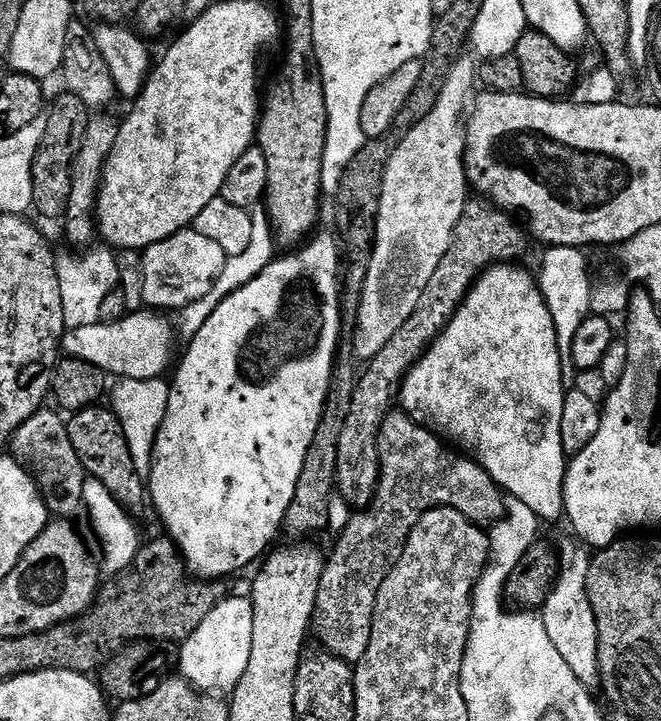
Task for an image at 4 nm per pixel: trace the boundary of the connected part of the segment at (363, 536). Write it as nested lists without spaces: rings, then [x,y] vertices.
[[[403,410],[389,412],[380,427],[380,487],[376,489],[376,498],[367,510],[357,511],[344,532],[338,536],[336,549],[332,556],[330,552],[327,557],[318,586],[314,636],[320,639],[319,647],[323,651],[349,662],[358,662],[366,654],[366,646],[370,646],[378,590],[382,582],[386,582],[390,570],[402,558],[414,526],[427,512],[431,512],[433,508],[453,508],[470,522],[481,526],[495,526],[504,519],[506,496],[494,482],[494,478],[490,478],[490,474],[486,474],[484,467],[475,459],[451,450],[456,451],[436,433],[429,432],[416,423]]]

